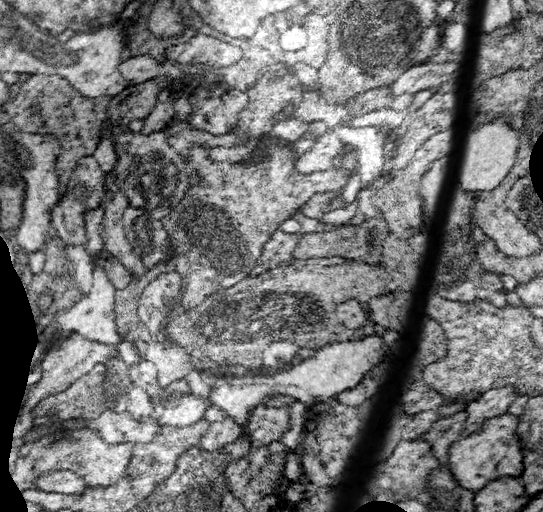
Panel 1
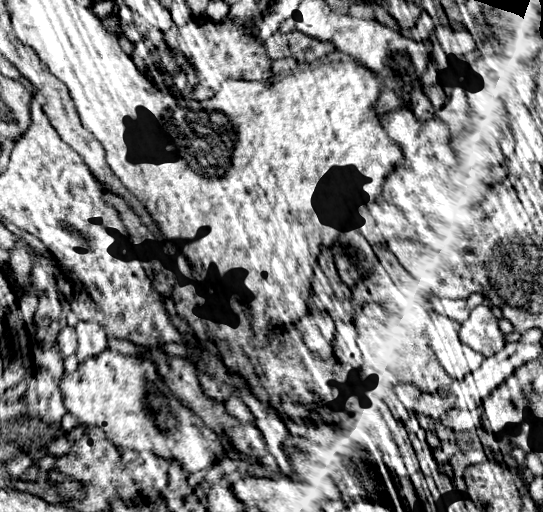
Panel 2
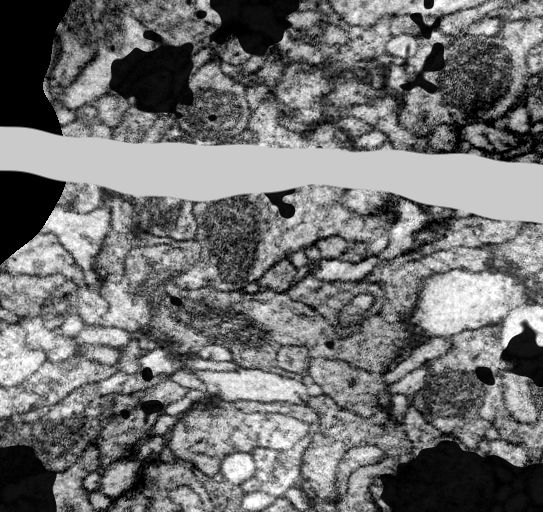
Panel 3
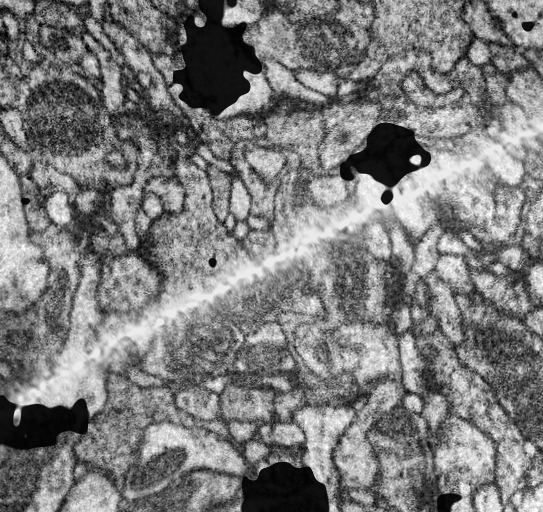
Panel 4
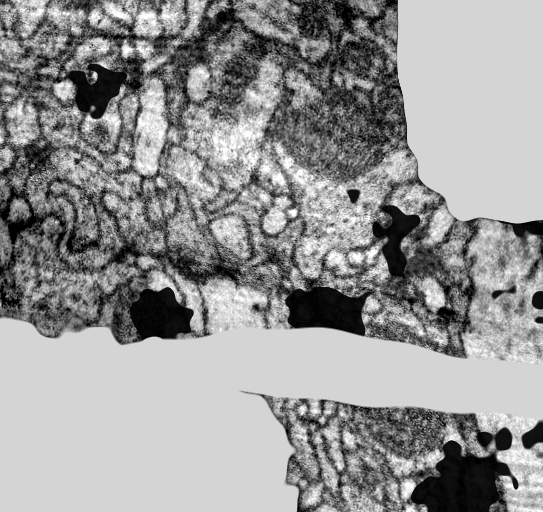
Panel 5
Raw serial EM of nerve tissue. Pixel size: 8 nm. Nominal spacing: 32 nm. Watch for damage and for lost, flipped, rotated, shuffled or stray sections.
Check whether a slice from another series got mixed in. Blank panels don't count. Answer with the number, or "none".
2

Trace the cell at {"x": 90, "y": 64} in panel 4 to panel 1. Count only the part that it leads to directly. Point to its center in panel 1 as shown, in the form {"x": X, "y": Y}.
{"x": 456, "y": 40}

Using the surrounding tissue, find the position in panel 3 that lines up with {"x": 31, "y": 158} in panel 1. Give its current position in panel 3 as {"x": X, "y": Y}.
{"x": 119, "y": 42}

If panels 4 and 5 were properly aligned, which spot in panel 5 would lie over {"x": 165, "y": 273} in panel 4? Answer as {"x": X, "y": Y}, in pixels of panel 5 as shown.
{"x": 375, "y": 202}

